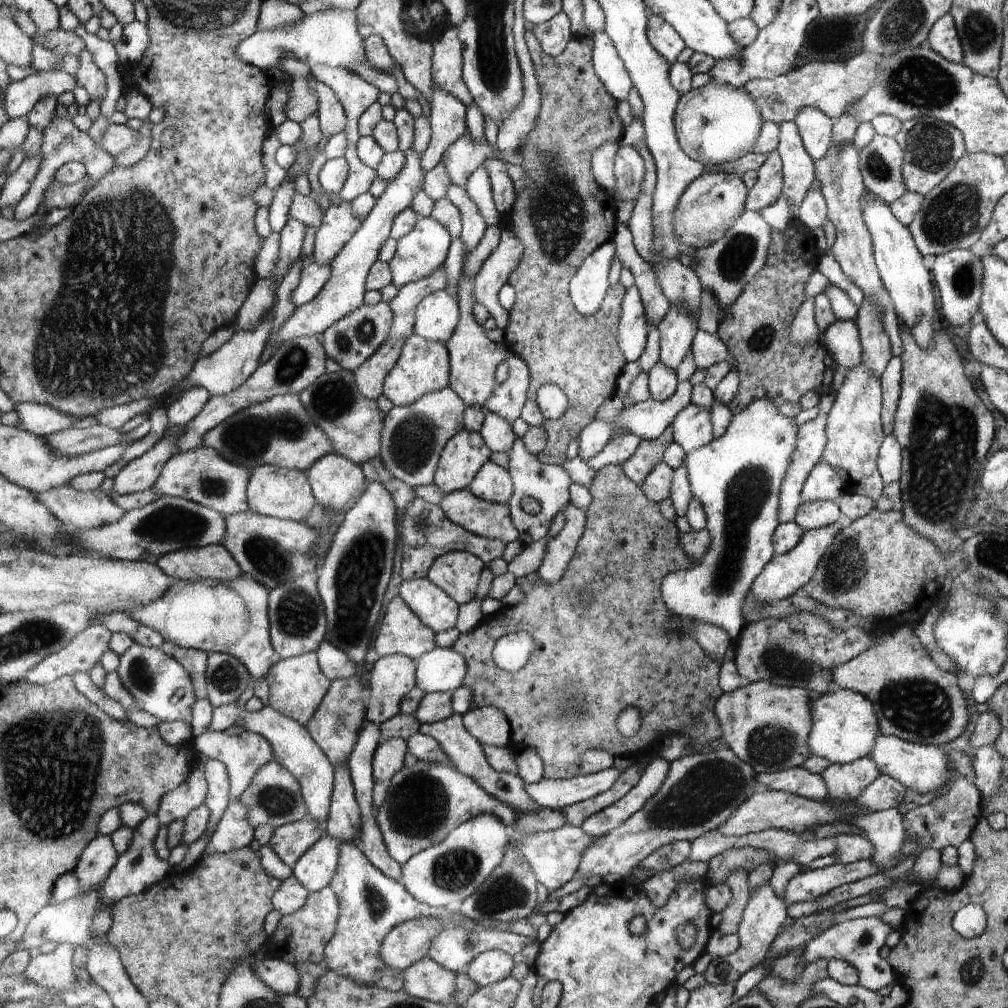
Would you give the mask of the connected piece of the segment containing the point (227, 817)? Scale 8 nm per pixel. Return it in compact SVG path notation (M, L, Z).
M240 800L233 802L211 836L204 856L248 847L255 839L254 832L248 822L245 806Z

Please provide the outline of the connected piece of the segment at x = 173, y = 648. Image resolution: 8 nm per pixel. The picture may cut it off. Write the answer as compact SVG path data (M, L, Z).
M172 643L164 646L162 650L173 656L190 673L198 700L207 699L206 673L210 654Z

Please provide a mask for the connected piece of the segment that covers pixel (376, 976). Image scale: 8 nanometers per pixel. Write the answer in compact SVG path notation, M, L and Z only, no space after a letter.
M346 841L340 844L338 872L335 874L330 888L334 890L335 895L338 897L340 912L335 935L330 941L330 944L327 944L326 947L324 965L329 966L329 969L334 969L337 973L351 977L362 984L376 985L389 991L404 990L404 972L387 967L382 962L382 957L380 956L383 940L386 939L387 934L389 934L393 928L399 927L406 921L417 918L443 917L444 915L449 915L450 910L451 912L459 912L452 916L455 921L465 920L465 916L460 912L458 906L431 907L430 905L417 900L417 898L414 898L402 883L392 880L390 877L387 877L385 873L380 872L369 861L369 858L362 852L361 848L359 848L353 841Z

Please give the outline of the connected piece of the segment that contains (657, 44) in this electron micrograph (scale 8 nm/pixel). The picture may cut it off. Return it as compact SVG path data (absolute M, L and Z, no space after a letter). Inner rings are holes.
M653 14L648 19L647 36L653 48L669 62L678 62L679 55L688 47L683 37L662 16Z

